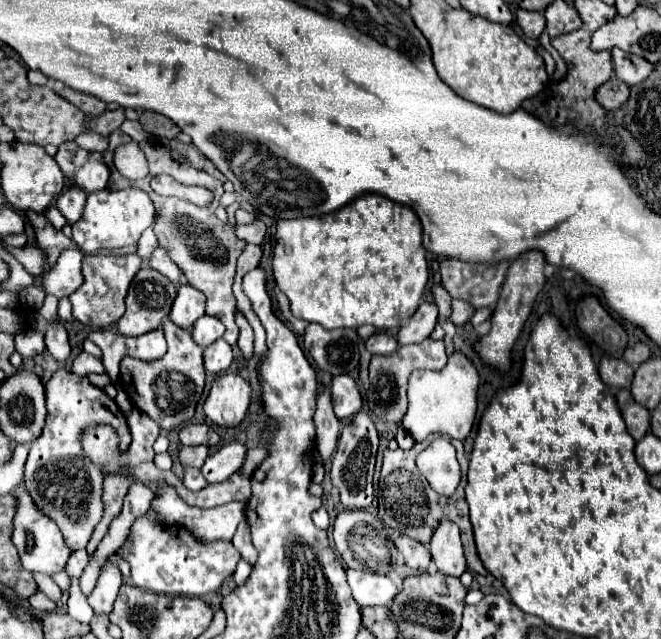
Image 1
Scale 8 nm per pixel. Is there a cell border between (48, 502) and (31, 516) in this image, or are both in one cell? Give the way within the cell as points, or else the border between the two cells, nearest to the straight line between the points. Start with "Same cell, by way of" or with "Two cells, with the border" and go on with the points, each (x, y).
Two cells, with the border (21, 481), (24, 482), (24, 486), (27, 486), (32, 502), (35, 502), (35, 505), (45, 515), (48, 515), (48, 518), (57, 523), (65, 540)

